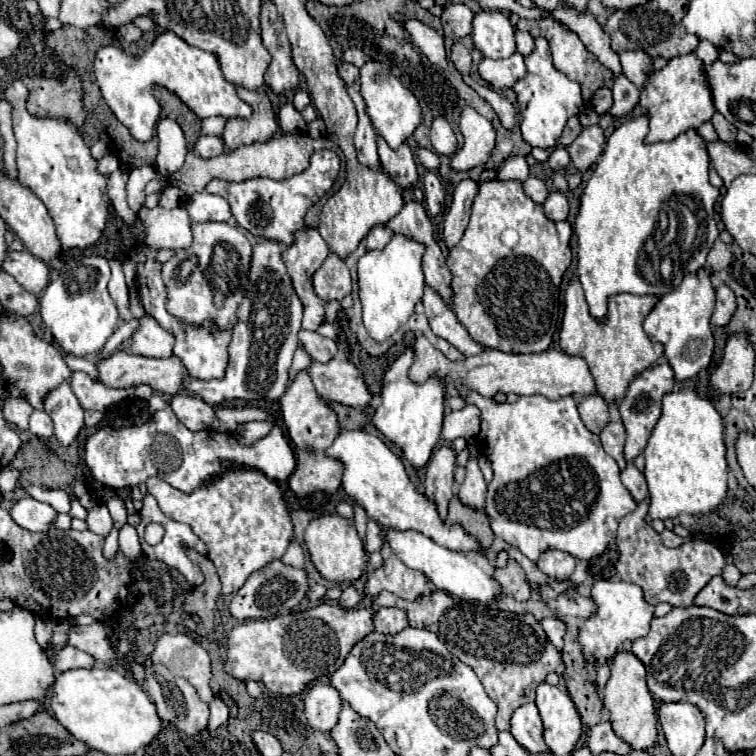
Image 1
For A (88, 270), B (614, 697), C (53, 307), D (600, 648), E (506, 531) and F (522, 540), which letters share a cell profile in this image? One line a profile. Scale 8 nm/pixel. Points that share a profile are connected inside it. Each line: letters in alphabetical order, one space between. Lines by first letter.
A C
B
D
E F

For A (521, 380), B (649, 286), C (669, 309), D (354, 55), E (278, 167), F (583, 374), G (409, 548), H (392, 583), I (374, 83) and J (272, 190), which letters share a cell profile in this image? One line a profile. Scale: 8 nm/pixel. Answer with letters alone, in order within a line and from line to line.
A F
B
C
D
E
G
H
I
J

